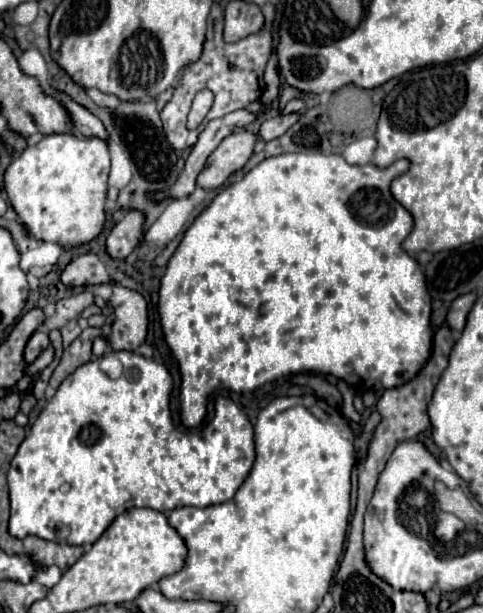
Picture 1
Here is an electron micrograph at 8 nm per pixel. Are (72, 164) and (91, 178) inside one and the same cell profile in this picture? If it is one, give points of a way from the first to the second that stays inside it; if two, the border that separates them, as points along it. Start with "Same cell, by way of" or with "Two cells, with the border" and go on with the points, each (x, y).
Same cell, by way of (81, 170)

